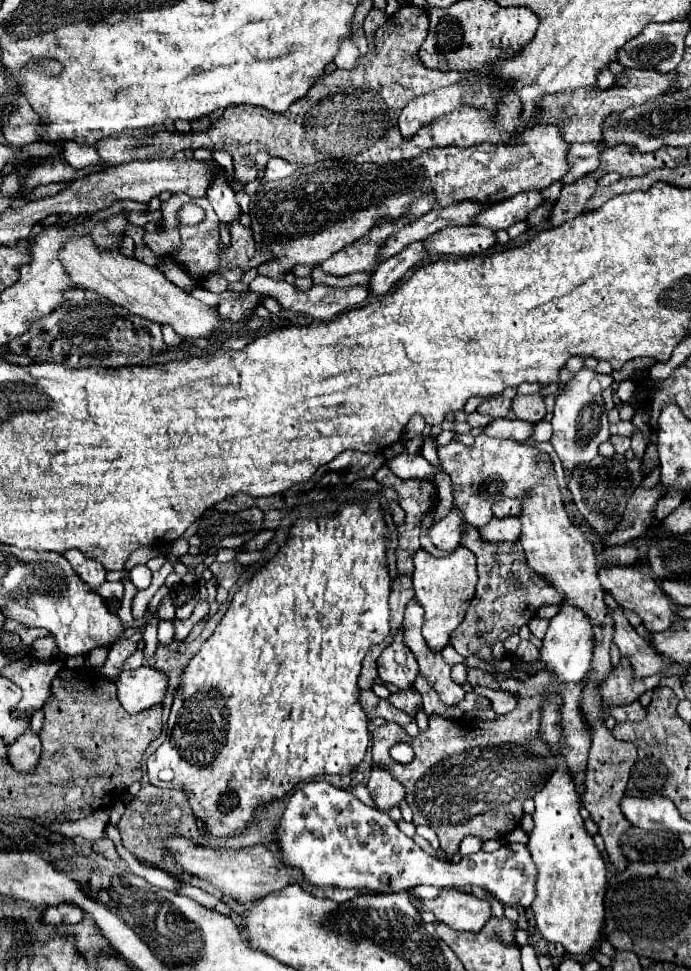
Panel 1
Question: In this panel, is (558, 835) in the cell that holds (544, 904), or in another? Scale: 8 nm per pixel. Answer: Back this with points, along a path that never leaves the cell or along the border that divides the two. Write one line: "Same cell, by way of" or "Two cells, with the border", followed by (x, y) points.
Same cell, by way of (543, 880), (557, 855)

